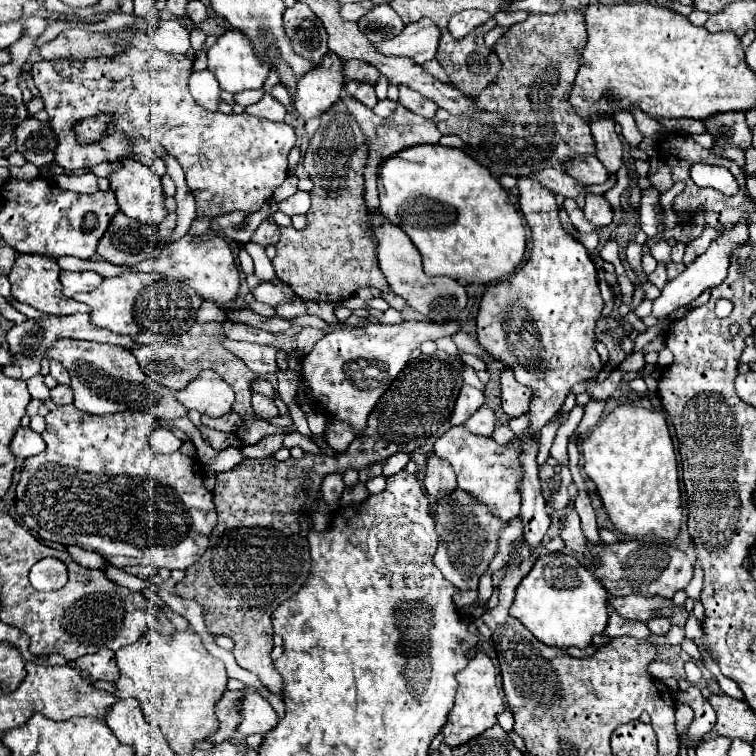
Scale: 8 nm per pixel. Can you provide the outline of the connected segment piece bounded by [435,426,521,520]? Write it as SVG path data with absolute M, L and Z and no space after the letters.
M453 426L435 442L435 454L451 462L457 474L459 488L473 494L479 502L495 506L495 512L501 520L511 520L519 514L521 508L519 440L515 442L513 448L503 448L493 438L477 436L469 432L465 426Z

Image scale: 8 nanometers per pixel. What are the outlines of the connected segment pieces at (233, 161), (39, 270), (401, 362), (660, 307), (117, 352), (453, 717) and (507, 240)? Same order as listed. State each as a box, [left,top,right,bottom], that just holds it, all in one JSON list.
[[31,34,295,218],[9,254,89,316],[301,322,459,436],[653,220,749,318],[43,340,188,419],[443,652,505,748],[377,144,525,284]]

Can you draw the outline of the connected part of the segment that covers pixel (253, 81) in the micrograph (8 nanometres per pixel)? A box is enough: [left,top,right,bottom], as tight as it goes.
[207,30,271,94]

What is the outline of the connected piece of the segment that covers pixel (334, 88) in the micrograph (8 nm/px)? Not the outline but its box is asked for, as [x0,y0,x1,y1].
[295,52,345,120]

